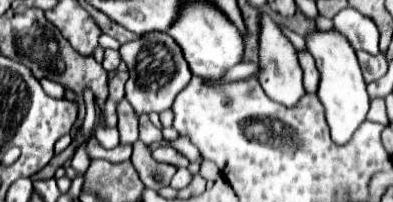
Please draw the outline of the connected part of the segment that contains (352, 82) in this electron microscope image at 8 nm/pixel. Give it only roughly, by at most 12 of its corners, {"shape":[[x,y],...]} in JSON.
{"shape":[[339,31],[309,33],[331,139],[349,143],[371,105]]}

